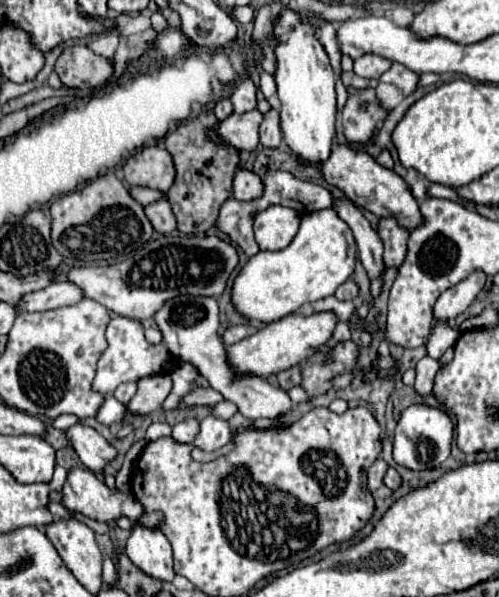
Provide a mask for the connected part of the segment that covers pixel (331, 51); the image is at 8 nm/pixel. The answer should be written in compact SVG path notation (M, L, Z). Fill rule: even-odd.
M326 22L320 26L320 42L324 44L328 56L330 56L330 64L332 68L336 70L336 76L340 74L340 48L338 48L338 42L336 42L336 28L334 24Z

